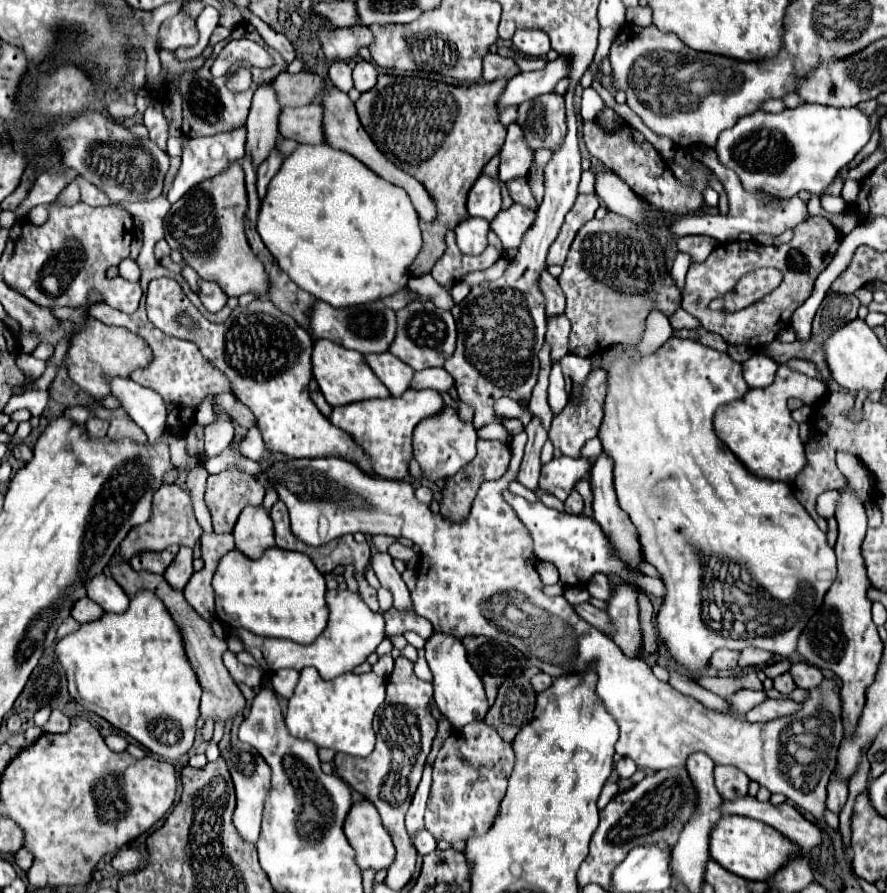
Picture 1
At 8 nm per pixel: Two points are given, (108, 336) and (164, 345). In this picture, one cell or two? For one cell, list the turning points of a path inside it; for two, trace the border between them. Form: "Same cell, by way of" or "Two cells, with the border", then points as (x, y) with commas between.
Two cells, with the border (90, 318), (98, 319), (105, 325), (125, 327), (126, 330), (140, 335), (147, 342), (147, 345), (152, 349), (153, 360), (148, 367), (141, 370)

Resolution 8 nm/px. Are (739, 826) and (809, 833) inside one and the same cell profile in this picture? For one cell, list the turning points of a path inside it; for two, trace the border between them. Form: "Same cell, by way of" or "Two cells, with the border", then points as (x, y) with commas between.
Two cells, with the border (722, 814), (742, 815), (743, 817), (766, 823), (777, 829), (779, 833), (783, 833), (785, 837), (793, 840), (793, 843), (802, 847), (806, 854)

